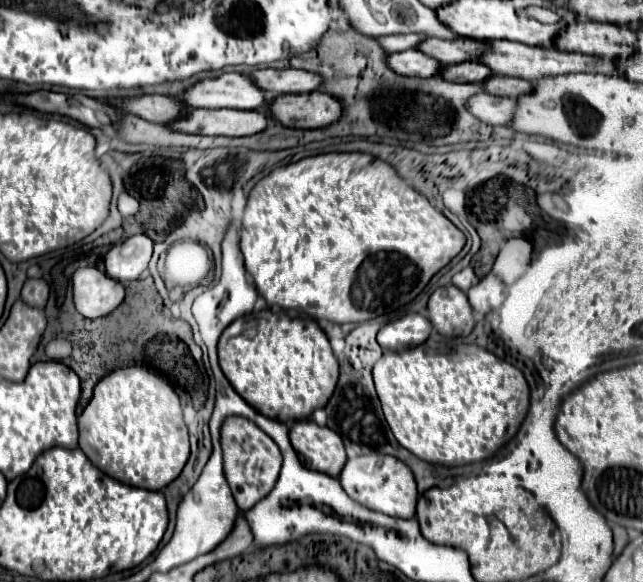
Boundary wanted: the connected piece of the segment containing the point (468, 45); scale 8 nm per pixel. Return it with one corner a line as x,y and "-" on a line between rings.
429,38
429,40
425,40
425,44
421,44
421,48
417,48
417,50
421,50
423,54
427,54
427,56
431,56
431,58
435,58
437,62
441,62
441,64
457,64
457,62
467,62
467,60
475,60
485,48
479,44
479,42
475,42
475,40
463,40
463,38
459,38
459,40
441,40
441,38

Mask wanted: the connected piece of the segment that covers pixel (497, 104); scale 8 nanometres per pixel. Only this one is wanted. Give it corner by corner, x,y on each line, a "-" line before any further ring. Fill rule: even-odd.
479,92
479,94
471,96
467,100
467,106
475,118
479,118
481,122
491,124
491,126
497,126
497,124
505,126
515,110
515,104
511,98
493,96
487,92

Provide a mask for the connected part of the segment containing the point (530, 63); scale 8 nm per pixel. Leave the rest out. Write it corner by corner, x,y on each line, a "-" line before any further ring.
481,40
481,44
493,44
493,52
481,60
481,64
493,68
495,74
503,76
515,76
523,80
539,80
541,76
555,76
555,74
569,74
569,72
591,72
591,74
609,74
615,76
617,68
613,62
599,60
597,56
587,56
587,54
577,54
577,52
563,52
563,50
551,50
551,48
533,48
521,42
511,42
511,40

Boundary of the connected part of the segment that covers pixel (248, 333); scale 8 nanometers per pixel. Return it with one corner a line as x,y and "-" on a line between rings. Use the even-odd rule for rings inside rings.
269,308
241,316
225,328
219,340
219,366
249,406
279,422
311,418
313,410
325,408
339,380
337,358
333,356
330,342
317,322
291,318
287,312
273,312

